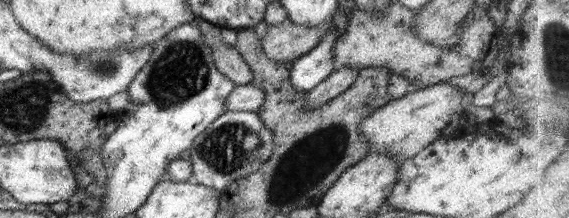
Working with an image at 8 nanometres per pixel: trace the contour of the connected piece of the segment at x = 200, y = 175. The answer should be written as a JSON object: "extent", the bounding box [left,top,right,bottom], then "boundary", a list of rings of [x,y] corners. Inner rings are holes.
{"extent":[187,110,274,191],"boundary":[[[226,110],[194,139],[190,148],[193,173],[187,181],[218,191],[224,190],[232,181],[256,172],[270,158],[274,147],[273,132],[257,112]]]}

